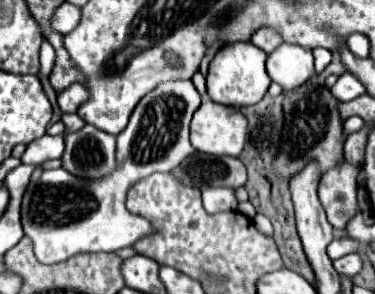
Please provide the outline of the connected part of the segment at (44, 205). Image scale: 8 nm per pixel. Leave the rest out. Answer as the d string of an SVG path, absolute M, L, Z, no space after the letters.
M192 81L158 85L134 109L128 127L118 135L116 169L98 179L82 179L66 169L42 171L36 183L28 185L22 199L22 227L32 239L40 263L60 263L78 253L116 251L132 247L134 241L152 231L144 217L130 215L124 207L128 187L156 171L176 169L196 149L188 141L190 119L200 107L200 95Z

